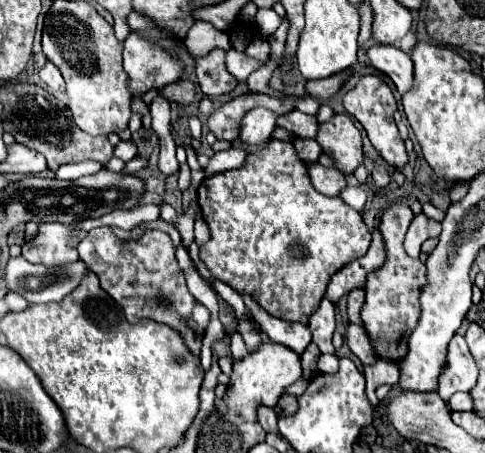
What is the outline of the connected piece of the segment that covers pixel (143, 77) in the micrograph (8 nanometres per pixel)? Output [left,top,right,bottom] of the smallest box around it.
[123,33,183,99]

